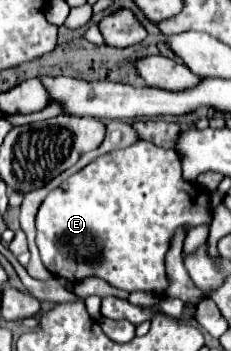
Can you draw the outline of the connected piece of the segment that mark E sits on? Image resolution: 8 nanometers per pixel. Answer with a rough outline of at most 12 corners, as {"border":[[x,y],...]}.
{"border":[[140,139],[36,215],[54,277],[166,295],[180,227],[212,201]]}

